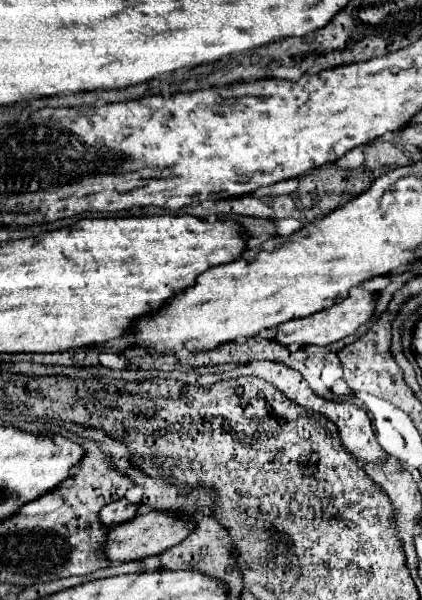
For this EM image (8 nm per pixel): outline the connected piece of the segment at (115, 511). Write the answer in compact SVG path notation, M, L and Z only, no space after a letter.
M121 498L121 500L111 502L105 508L101 508L99 522L107 528L113 528L121 522L127 522L127 520L135 518L135 510L137 510L137 504L131 504L127 498Z

